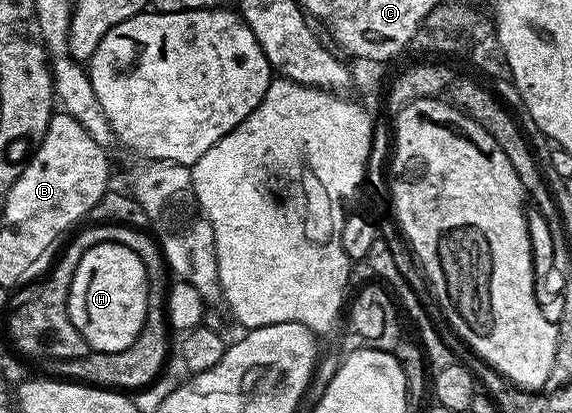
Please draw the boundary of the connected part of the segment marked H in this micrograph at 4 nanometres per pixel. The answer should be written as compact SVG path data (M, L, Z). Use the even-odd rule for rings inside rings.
M101 243L80 257L68 293L68 317L91 352L120 353L128 349L140 337L147 305L146 270L132 249L122 243Z

